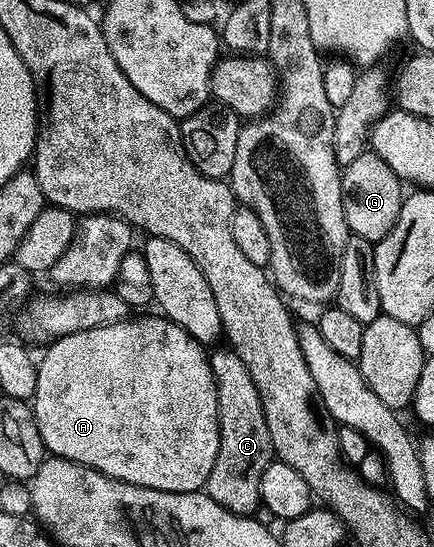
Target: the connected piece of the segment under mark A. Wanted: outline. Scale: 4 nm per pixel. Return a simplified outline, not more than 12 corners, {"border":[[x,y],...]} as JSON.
{"border":[[163,314],[58,336],[53,457],[163,492],[218,458],[212,361]]}

